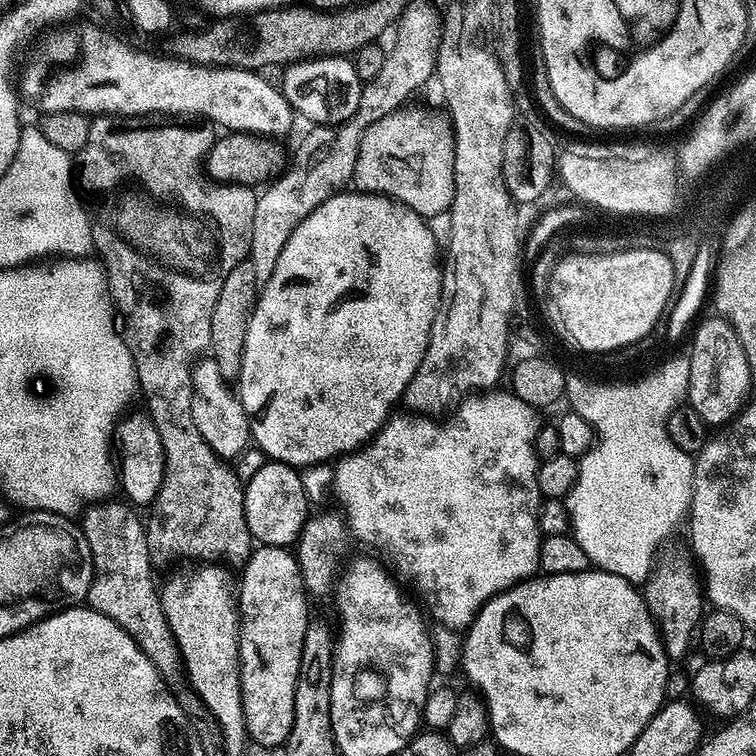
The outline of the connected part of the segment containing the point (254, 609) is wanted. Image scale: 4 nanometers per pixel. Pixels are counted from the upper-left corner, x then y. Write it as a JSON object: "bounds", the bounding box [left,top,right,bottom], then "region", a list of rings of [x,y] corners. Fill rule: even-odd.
{"bounds":[238,544,310,749],"region":[[[266,544],[257,547],[249,555],[248,559],[243,561],[244,577],[241,575],[238,580],[238,598],[242,615],[241,621],[241,643],[240,643],[240,680],[243,690],[244,721],[248,727],[248,739],[254,745],[261,744],[264,748],[279,749],[288,740],[290,726],[294,726],[294,686],[298,682],[298,666],[302,662],[302,638],[306,638],[306,630],[310,623],[308,616],[309,593],[304,586],[304,579],[300,573],[300,563],[296,561],[295,555],[287,547],[279,548],[273,544]]]}

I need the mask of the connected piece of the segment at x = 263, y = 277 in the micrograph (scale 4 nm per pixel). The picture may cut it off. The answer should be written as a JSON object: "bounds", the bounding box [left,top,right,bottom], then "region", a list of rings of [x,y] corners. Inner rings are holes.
{"bounds":[247,3,442,285],"region":[[[410,3],[395,25],[396,45],[387,49],[388,57],[382,66],[382,74],[364,84],[358,98],[358,110],[354,110],[354,114],[350,114],[350,118],[346,118],[346,122],[342,122],[335,130],[312,130],[316,132],[306,133],[296,148],[292,165],[280,177],[277,175],[263,189],[264,193],[261,191],[257,195],[247,255],[254,266],[257,285],[270,282],[270,274],[274,274],[274,266],[278,266],[278,257],[282,255],[282,246],[286,246],[296,227],[311,212],[318,210],[326,198],[345,191],[352,184],[354,162],[358,162],[362,134],[366,134],[366,130],[374,126],[378,118],[386,118],[386,114],[401,111],[416,90],[428,79],[433,79],[441,31],[442,16],[439,11],[436,13],[428,4]]]}

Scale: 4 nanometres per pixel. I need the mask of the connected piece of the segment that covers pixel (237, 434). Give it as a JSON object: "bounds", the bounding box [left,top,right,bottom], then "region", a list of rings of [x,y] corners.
{"bounds":[192,358,250,462],"region":[[[211,358],[201,359],[192,371],[194,424],[198,426],[202,438],[206,438],[212,453],[225,462],[232,462],[250,447],[250,425],[239,395],[234,391],[233,385],[231,388],[228,384],[231,383]]]}

